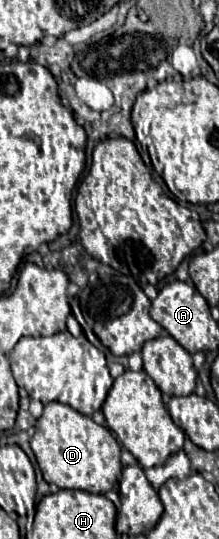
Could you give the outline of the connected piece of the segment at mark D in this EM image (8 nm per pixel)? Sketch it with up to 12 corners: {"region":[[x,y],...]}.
{"region":[[57,401],[31,449],[59,489],[107,493],[123,469],[113,433]]}

